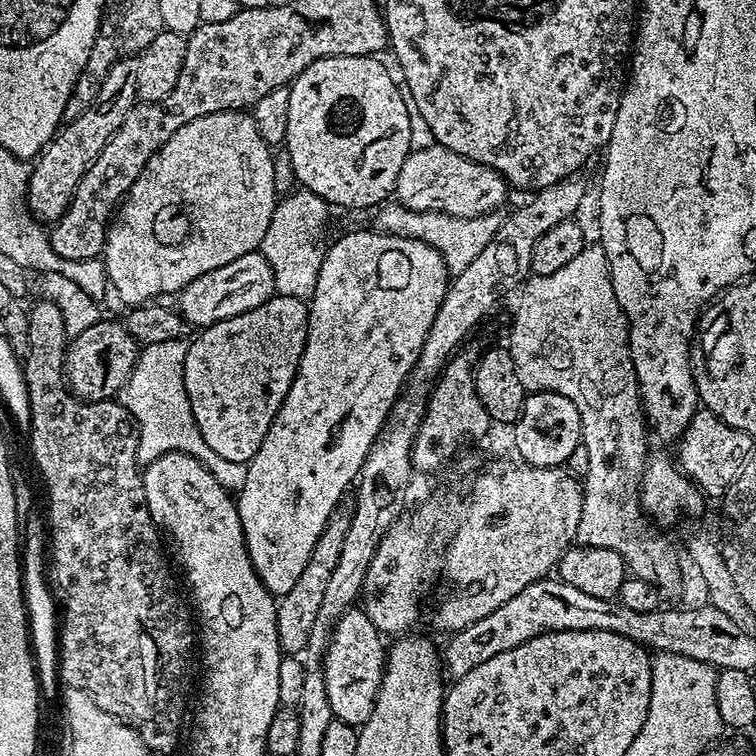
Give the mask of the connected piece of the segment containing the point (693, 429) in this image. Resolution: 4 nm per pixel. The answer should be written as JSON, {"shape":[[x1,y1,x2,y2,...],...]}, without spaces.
{"shape":[[701,407,690,418,686,430,678,437,680,444,680,460,678,467,705,497,723,497,728,487,735,482,742,466,748,461,748,455,754,450,754,438,748,432,738,430,713,412]]}

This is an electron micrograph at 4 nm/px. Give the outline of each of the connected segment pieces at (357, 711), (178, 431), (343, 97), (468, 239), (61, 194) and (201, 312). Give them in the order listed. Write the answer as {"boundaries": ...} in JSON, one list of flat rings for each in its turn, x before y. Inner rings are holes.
{"boundaries":[[[353,606,346,614,342,614,340,621,332,631,332,643,328,645,324,653,324,682,326,694,330,700,330,710,333,717,344,723,359,726,370,718,372,707,376,705,376,695,380,689,380,679,384,673,384,662,386,659,386,644,383,644,382,633,370,622,370,618,364,613,363,607]],[[183,339,145,344,139,349,136,369,122,393,124,407,139,425,136,459,141,465,147,466,167,452,184,452,196,460,201,460,227,492,239,494,244,485,246,465,242,462,230,462,214,454,214,450,206,446,206,438,202,438,198,422,194,422,190,398,184,385,187,353,188,344]],[[327,56,315,60,302,74,298,74,290,85,290,114,286,114,286,138,283,147,288,148,288,160,292,163,292,172,301,189,318,194,329,206,336,204,340,208,372,208,383,205,395,193,398,174,402,170,402,162,406,162,410,146,410,114,406,114,405,93,401,85,379,64,376,56]],[[396,202,383,205,376,214,374,226,377,231,426,242,442,254,444,264,451,275,461,273,466,266,474,262,475,258,478,258,479,254,482,254,482,250,499,230,501,221,492,220,492,213,476,216,476,244,472,244,472,218,458,218,441,212,410,211,409,208,404,208],[488,224,492,224,492,228,488,228],[484,228,488,228,488,232,484,232]],[[138,59,117,60,98,90,96,103,89,104,84,112,73,115,73,120,69,119,48,141,48,147,41,151,38,159,31,165,28,178,26,207,33,217,44,222,55,222,63,216,68,203,72,201,72,195,76,193,78,182,84,177,88,167,95,162,98,154,102,154,106,142,110,142,118,126,126,122,126,114,130,114,130,110,136,107,137,90]],[[257,250,242,254,242,258,234,258,234,262,226,262,226,266,218,266,218,270,210,270,210,274,202,274,202,278,194,278,194,282,175,293,174,300,177,300,175,303,185,325,192,327,193,324,196,330,203,330,226,318,246,314,246,310,262,306,262,302,274,295,277,295,276,275,270,262,266,262,264,255]]]}

